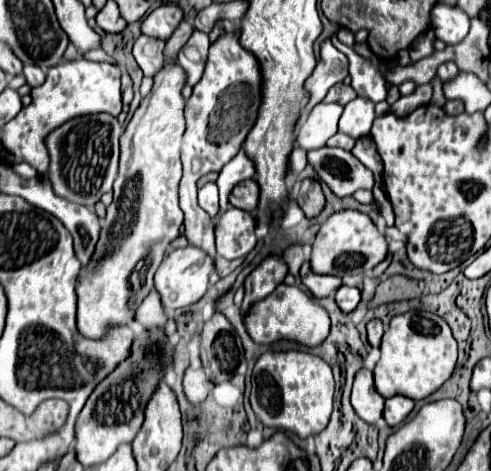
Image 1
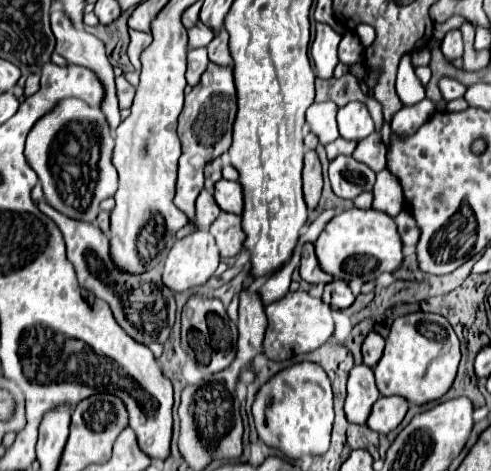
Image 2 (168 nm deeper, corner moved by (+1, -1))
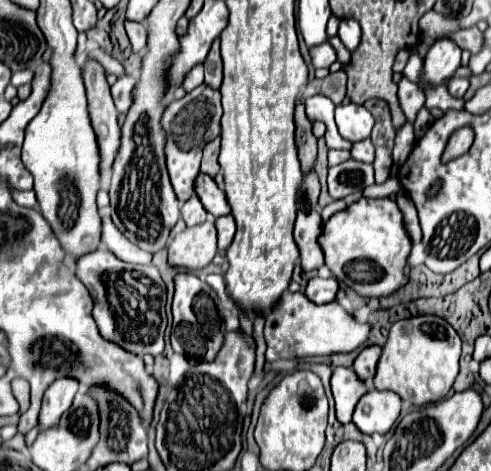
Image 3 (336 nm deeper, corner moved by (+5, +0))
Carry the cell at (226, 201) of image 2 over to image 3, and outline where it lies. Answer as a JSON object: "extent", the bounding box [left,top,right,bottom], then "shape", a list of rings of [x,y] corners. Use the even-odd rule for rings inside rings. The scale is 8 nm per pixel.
{"extent":[196,174,230,216],"shape":[[[200,174],[200,178],[196,178],[196,194],[200,198],[200,202],[204,204],[204,208],[212,214],[212,216],[226,216],[230,212],[228,200],[224,190],[220,190],[214,182],[214,178]]]}

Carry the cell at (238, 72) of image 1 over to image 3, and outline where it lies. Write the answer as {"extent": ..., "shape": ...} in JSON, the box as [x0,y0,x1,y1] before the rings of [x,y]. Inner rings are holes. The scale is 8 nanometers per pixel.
{"extent":[162,84,222,202],"shape":[[[200,84],[184,98],[170,102],[162,116],[162,124],[166,130],[166,164],[174,192],[180,202],[186,202],[192,194],[196,194],[194,180],[200,174],[202,150],[208,142],[220,136],[220,118],[222,118],[220,90],[214,90],[208,84]]]}

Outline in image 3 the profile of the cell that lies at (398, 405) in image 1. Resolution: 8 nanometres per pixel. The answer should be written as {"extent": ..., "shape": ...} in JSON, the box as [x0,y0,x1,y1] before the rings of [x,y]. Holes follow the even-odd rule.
{"extent":[352,390,402,434],"shape":[[[370,390],[366,396],[360,398],[352,422],[364,434],[386,434],[400,416],[402,400],[394,392],[378,392]]]}

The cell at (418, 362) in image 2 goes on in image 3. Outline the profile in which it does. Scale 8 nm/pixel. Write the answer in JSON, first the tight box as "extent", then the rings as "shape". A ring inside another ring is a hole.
{"extent":[374,314,460,406],"shape":[[[420,314],[414,318],[398,320],[392,324],[388,342],[382,348],[374,376],[374,388],[396,392],[402,400],[408,400],[414,406],[430,404],[444,398],[452,388],[458,374],[458,360],[460,336],[444,318]]]}

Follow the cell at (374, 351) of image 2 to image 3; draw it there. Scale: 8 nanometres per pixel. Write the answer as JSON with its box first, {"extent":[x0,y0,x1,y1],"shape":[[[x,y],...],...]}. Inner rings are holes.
{"extent":[354,346,380,380],"shape":[[[366,346],[354,360],[354,372],[362,380],[372,380],[376,374],[376,362],[380,358],[380,346]]]}

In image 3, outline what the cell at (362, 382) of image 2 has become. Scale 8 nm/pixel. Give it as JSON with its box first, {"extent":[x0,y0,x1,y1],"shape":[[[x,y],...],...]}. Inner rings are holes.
{"extent":[330,368,368,424],"shape":[[[334,368],[330,384],[336,400],[336,418],[342,424],[352,422],[352,414],[358,400],[368,392],[366,382],[364,380],[360,382],[360,378],[352,368]]]}

